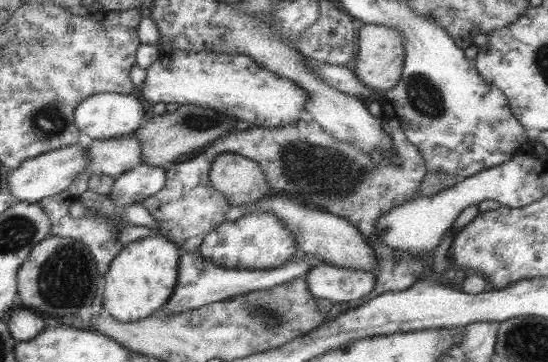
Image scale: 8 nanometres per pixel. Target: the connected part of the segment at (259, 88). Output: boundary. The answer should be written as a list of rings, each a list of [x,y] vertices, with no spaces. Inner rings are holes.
[[[175,51],[161,54],[146,70],[139,95],[149,103],[211,108],[219,114],[247,121],[256,126],[277,128],[294,124],[304,117],[307,93],[293,81],[262,69],[246,55],[217,55],[209,51]]]

